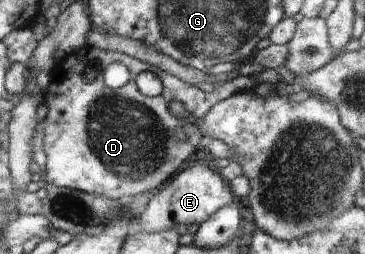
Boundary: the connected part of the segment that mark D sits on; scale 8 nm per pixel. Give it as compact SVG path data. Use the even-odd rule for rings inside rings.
M84 46L73 54L67 54L64 59L56 61L50 69L50 85L44 91L44 103L48 107L46 113L46 126L42 137L43 149L46 154L46 169L43 183L54 184L61 188L74 188L78 191L107 197L111 200L124 200L130 196L151 194L160 188L164 181L172 178L178 167L192 154L200 153L200 139L203 137L200 128L186 119L177 119L170 113L169 105L172 101L180 101L186 111L191 113L196 120L219 101L234 95L242 90L254 87L252 76L230 76L224 85L219 86L211 93L206 93L198 86L184 83L181 79L162 71L151 63L140 61L129 55L104 51L92 46ZM123 63L131 73L130 81L124 87L110 89L103 81L103 67L108 64ZM141 71L153 71L160 78L163 91L155 97L142 94L136 87L135 78ZM84 73L94 73L94 81L84 81ZM182 129L186 139L176 137L176 131Z

